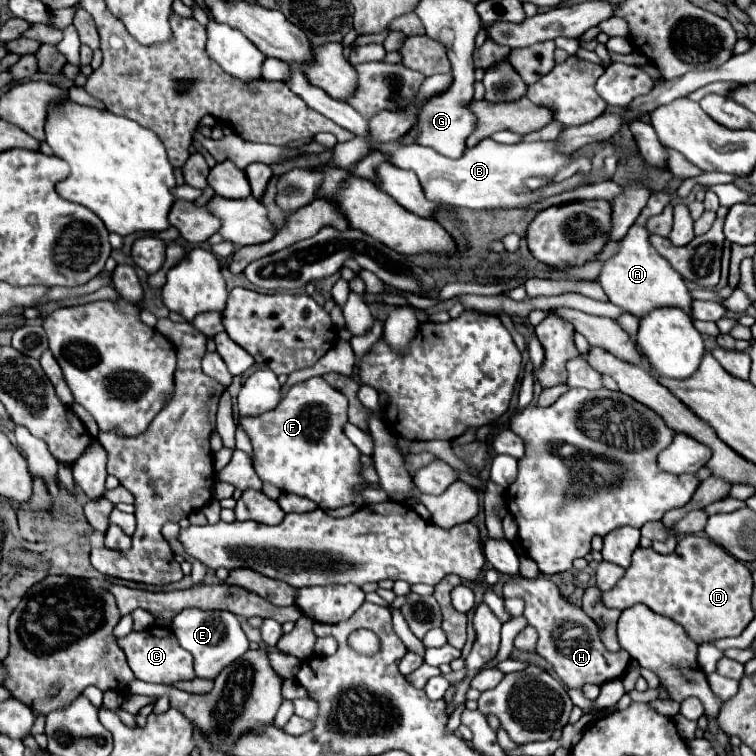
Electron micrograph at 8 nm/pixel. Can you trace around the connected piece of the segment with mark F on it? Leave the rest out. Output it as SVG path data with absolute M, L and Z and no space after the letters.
M312 377L292 385L280 405L256 417L240 417L238 423L254 447L254 469L284 493L296 493L318 503L318 507L336 509L352 503L352 493L362 487L366 503L386 501L382 487L368 487L360 473L360 451L348 441L342 427L348 421L348 399L328 385L322 377Z

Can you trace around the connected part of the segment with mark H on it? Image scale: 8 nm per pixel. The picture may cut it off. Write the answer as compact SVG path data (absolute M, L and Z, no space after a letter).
M520 575L510 577L504 585L504 597L520 597L526 601L524 617L528 625L532 625L540 639L538 639L538 653L554 667L560 681L568 687L582 687L586 683L602 685L606 681L618 679L630 665L630 655L622 649L618 653L608 651L600 641L600 631L588 615L570 605L564 597L560 597L558 587L544 577L538 579L524 579Z

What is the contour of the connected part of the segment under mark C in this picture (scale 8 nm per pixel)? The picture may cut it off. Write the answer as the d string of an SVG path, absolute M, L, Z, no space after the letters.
M154 625L146 631L140 631L140 633L128 633L126 637L118 639L118 647L124 651L132 673L140 681L170 685L170 683L176 683L176 681L194 679L192 655L184 653L184 649L180 649L180 643L176 641L176 635L168 627Z

